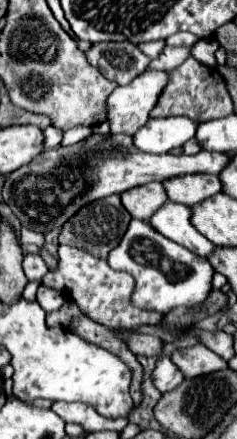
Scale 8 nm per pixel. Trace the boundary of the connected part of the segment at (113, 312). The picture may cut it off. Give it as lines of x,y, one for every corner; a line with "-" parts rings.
60,244
58,268
54,272
48,272
42,284
66,294
66,298
70,296
92,320
110,328
134,328
140,324
158,324
162,320
162,314
144,314
144,310
130,306
130,294
134,290
134,278
130,274
112,270
106,260
96,258
80,248

